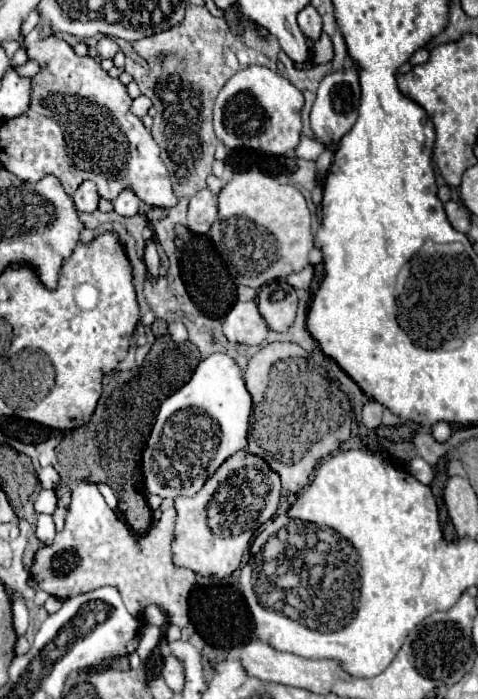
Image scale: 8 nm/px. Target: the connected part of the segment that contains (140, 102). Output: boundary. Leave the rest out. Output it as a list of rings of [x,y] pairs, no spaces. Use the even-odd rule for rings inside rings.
[[[139,95],[139,97],[133,99],[133,103],[131,103],[131,113],[137,115],[137,117],[145,117],[147,111],[149,111],[149,107],[151,107],[151,101],[149,101],[145,95]]]

